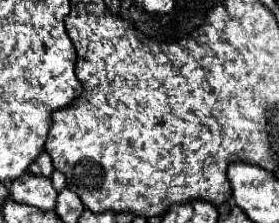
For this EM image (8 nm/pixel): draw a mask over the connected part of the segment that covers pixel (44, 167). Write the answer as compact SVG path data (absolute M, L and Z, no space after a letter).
M40 153L38 159L34 161L34 165L30 165L28 171L34 173L34 175L46 175L46 177L50 177L52 171L54 171L54 167L52 167L52 159L50 159L46 153Z

